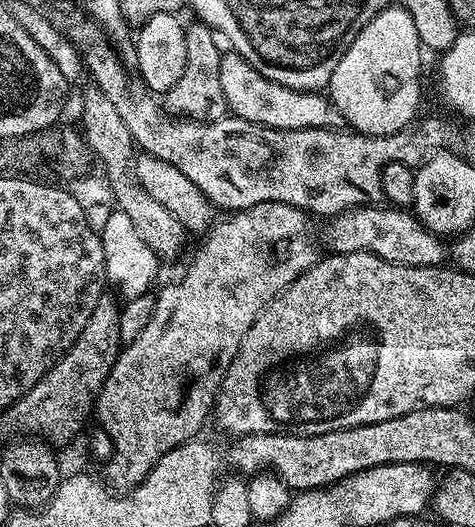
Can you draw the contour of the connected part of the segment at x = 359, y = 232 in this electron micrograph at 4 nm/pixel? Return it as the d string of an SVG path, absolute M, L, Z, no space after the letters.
M377 204L359 205L329 218L325 222L326 230L320 233L325 248L327 245L330 253L371 253L385 261L408 267L442 267L447 264L447 242L437 233L429 233L413 212L402 207L378 208L382 207Z

